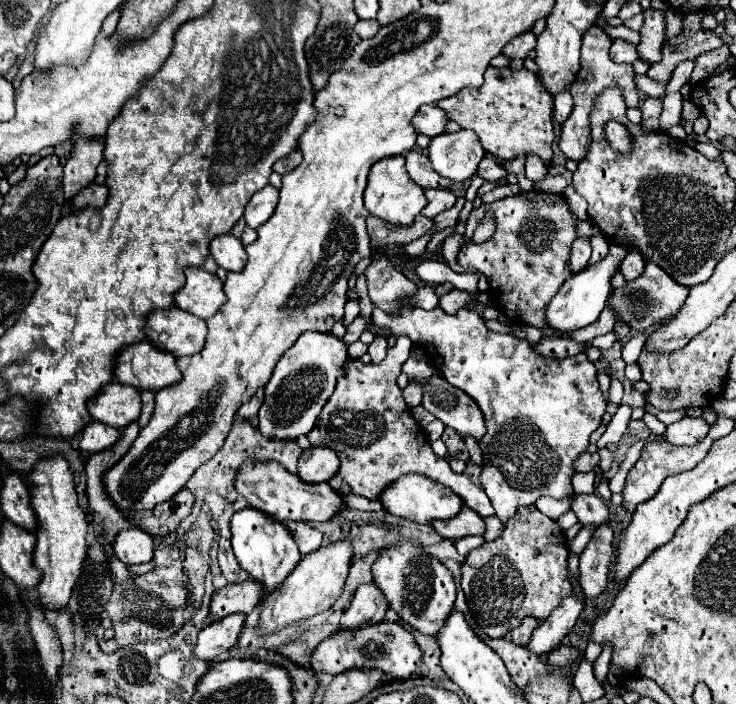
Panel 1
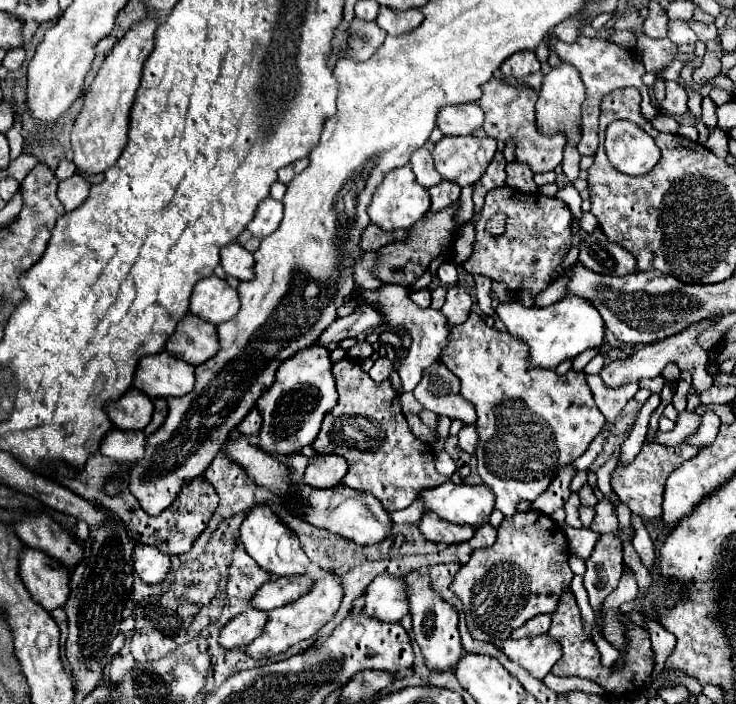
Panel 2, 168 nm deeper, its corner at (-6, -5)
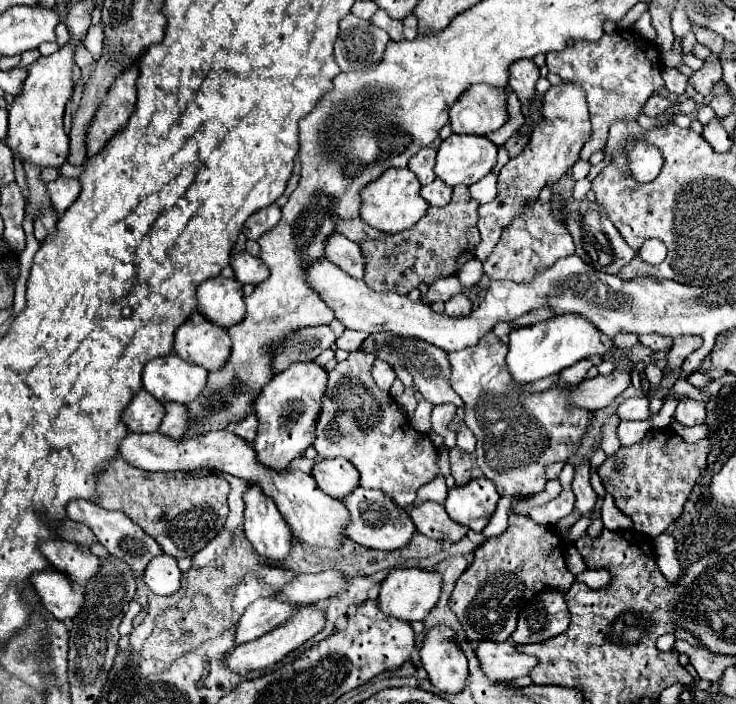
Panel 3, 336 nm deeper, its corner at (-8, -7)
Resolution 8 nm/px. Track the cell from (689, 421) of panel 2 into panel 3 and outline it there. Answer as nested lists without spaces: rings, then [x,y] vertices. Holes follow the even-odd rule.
[[[681,398],[679,406],[675,410],[675,420],[683,426],[703,424],[703,420],[705,420],[705,402],[693,400],[693,398]]]

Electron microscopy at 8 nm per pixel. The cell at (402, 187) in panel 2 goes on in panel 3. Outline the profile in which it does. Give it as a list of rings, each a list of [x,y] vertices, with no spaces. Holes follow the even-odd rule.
[[[389,168],[375,182],[367,184],[361,190],[361,198],[363,198],[361,218],[369,226],[373,226],[373,228],[377,228],[381,232],[387,232],[387,234],[407,230],[413,224],[417,224],[419,218],[429,208],[429,204],[425,202],[425,198],[421,198],[419,190],[421,190],[421,184],[419,184],[417,176],[409,168],[399,168],[399,170],[397,168]]]

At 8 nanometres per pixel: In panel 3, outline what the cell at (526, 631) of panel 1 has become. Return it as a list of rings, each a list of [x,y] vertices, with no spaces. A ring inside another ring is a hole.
[[[543,592],[541,596],[529,602],[529,608],[521,612],[517,630],[511,634],[515,644],[533,644],[545,642],[553,636],[559,636],[569,626],[569,610],[563,600],[563,594]]]

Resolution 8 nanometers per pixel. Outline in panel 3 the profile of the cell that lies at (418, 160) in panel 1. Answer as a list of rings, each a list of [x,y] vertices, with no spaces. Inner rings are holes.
[[[421,148],[415,156],[411,156],[409,160],[409,170],[419,178],[419,182],[425,186],[427,182],[435,180],[435,150],[433,148]]]

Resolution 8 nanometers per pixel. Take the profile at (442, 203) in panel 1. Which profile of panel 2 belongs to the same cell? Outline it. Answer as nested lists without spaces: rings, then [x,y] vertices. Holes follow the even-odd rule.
[[[441,180],[437,186],[431,186],[427,192],[431,196],[431,212],[439,212],[459,200],[461,186],[449,180]]]

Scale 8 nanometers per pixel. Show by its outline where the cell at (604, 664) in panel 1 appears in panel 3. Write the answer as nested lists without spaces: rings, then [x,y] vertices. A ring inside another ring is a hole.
[[[605,568],[585,570],[585,572],[581,572],[581,574],[577,576],[577,580],[583,582],[583,584],[587,584],[589,588],[605,588],[605,586],[609,586],[609,582],[611,582],[611,574],[609,574],[609,570],[605,570]]]

